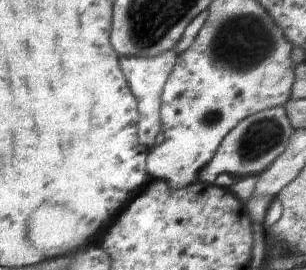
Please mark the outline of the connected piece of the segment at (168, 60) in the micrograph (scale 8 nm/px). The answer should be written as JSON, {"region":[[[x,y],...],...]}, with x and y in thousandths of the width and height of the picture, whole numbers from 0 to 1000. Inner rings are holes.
{"region":[[[549,181],[536,196],[516,196],[503,211],[392,211],[389,241],[425,319],[425,337],[444,367],[454,444],[448,456],[448,511],[480,552],[507,541],[510,500],[529,478],[529,444],[523,433],[523,396],[529,381],[529,330],[575,241],[578,196],[565,181]]]}

